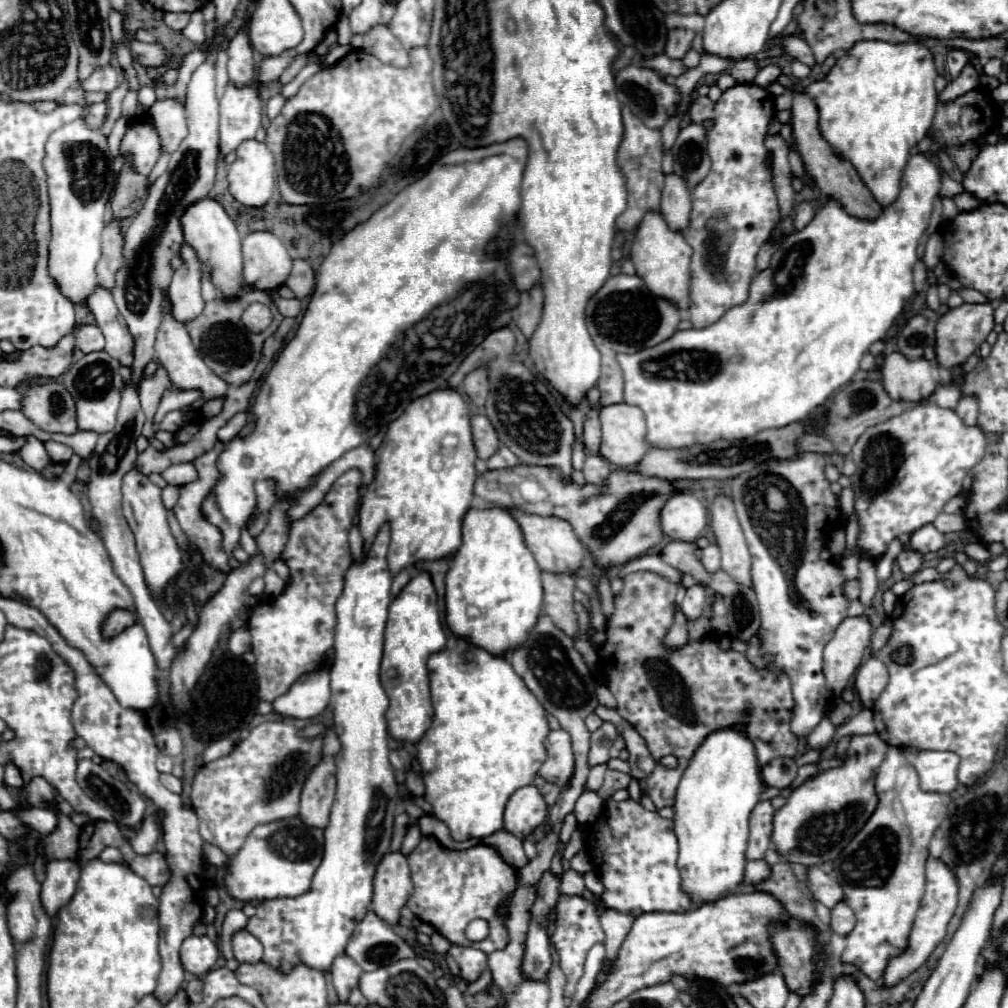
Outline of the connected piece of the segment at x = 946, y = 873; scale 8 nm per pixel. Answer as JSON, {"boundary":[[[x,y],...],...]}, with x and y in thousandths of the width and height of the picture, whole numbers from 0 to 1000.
{"boundary":[[[922,852],[920,854],[920,872],[918,872],[918,888],[916,894],[912,898],[912,904],[908,908],[906,920],[904,920],[904,930],[900,936],[900,941],[892,947],[892,949],[884,949],[884,953],[880,955],[880,961],[876,965],[876,979],[888,979],[892,973],[896,973],[900,967],[904,967],[906,963],[910,963],[920,949],[926,945],[926,941],[938,932],[938,924],[939,924],[939,916],[945,910],[949,900],[949,872],[945,870],[945,866],[939,862],[939,858],[936,858],[934,854]]]}

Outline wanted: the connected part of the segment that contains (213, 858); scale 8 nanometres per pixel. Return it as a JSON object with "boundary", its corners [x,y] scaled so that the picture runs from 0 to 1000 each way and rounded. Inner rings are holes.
{"boundary":[[[202,836],[201,847],[204,855],[213,860],[222,860],[225,855],[224,848],[215,839],[209,838],[209,836]]]}

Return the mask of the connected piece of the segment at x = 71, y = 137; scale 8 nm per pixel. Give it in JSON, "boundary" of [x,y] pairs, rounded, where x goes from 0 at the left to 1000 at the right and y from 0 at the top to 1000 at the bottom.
{"boundary":[[[80,118],[63,124],[55,132],[51,132],[47,142],[47,156],[43,166],[47,170],[49,184],[49,199],[51,199],[51,243],[49,243],[49,271],[59,283],[59,291],[66,295],[72,303],[80,303],[86,295],[96,287],[96,261],[100,257],[100,235],[104,227],[104,205],[106,193],[112,186],[112,158],[106,148],[106,138],[98,128],[88,128]]]}

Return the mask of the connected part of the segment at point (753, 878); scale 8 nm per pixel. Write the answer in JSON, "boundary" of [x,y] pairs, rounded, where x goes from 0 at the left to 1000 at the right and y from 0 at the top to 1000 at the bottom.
{"boundary":[[[753,852],[753,854],[743,854],[741,860],[739,860],[739,876],[741,878],[751,878],[755,876],[757,872],[761,872],[765,866],[765,860]]]}

